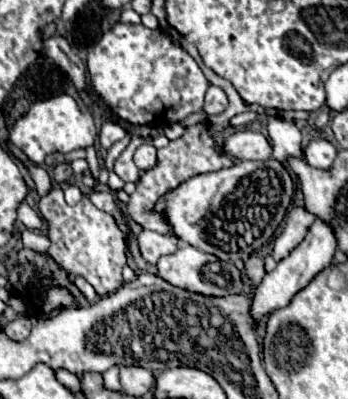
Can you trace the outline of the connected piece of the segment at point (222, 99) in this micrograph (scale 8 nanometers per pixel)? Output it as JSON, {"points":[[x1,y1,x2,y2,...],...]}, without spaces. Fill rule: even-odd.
{"points":[[209,86,207,94,205,94,205,106,203,106,203,112,205,112,207,116,215,116,215,114,225,112,227,104,229,104,227,94,225,94,221,88,217,88,217,86]]}

